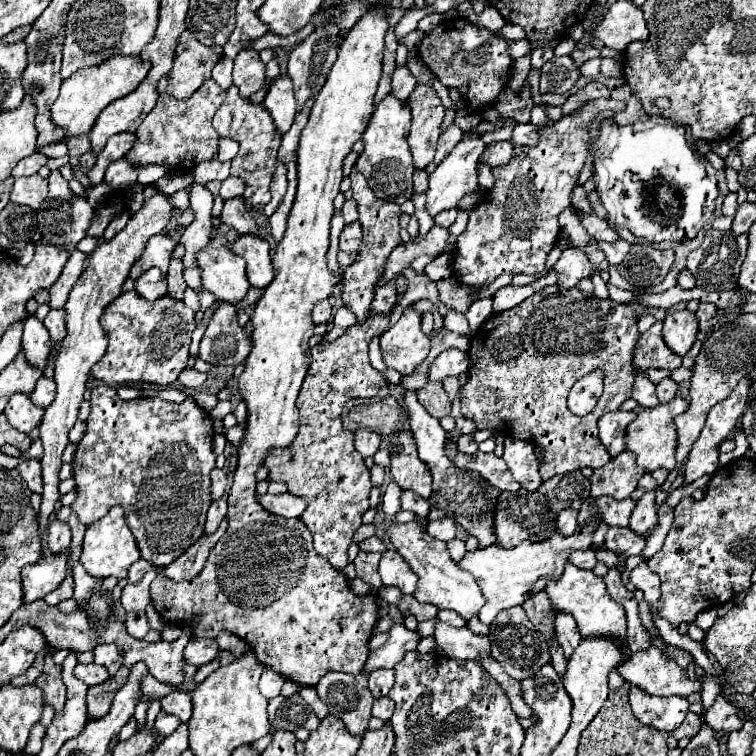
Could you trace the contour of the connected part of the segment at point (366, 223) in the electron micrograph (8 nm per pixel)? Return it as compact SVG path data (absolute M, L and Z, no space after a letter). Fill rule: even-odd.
M353 167L351 171L351 189L353 189L353 199L357 201L359 209L359 223L363 227L363 247L351 267L343 271L343 281L341 281L341 301L343 305L357 317L357 323L365 323L371 317L371 301L375 295L375 287L381 279L381 271L385 267L385 261L389 253L401 245L399 237L399 215L401 209L397 203L377 199L371 191L371 187L365 183L365 177Z

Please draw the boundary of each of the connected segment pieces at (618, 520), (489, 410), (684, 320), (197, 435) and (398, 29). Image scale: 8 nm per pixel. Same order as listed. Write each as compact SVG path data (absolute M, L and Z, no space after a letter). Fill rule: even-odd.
M595 497L591 503L597 507L597 515L601 517L603 523L607 525L617 525L617 527L627 527L629 525L629 515L635 507L633 499L609 499L609 497Z
M545 287L527 297L517 307L491 315L471 337L469 347L469 377L461 391L461 413L471 419L477 429L501 433L509 439L529 441L539 449L539 475L543 481L559 473L569 473L583 467L603 467L611 461L597 437L597 419L607 411L617 411L631 397L633 385L633 347L639 339L635 307L621 305L611 299L599 299L593 293L565 287ZM591 371L605 371L605 389L599 397L597 411L591 417L571 415L567 409L567 393L575 381Z
M683 309L677 311L669 317L665 317L665 327L663 327L663 339L667 343L667 347L677 353L677 355L685 355L691 347L691 343L697 339L697 331L699 331L699 321L697 317Z
M99 385L91 389L89 403L91 413L87 419L87 433L79 441L73 459L77 499L71 509L83 525L91 525L113 505L121 505L125 509L127 525L137 539L141 557L163 569L203 535L205 515L211 503L209 471L215 467L217 457L213 453L213 421L193 397L187 397L183 403L171 403L161 397L121 401L113 387Z
M413 7L413 9L395 25L395 35L397 35L397 39L403 39L407 33L415 31L419 19L425 17L425 15L429 15L429 13L431 13L431 7L429 7L429 9L417 9L417 7Z

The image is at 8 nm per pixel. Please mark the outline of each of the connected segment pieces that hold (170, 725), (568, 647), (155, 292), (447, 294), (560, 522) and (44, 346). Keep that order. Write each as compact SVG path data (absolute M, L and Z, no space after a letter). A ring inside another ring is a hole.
M159 713L155 719L155 729L159 729L159 733L163 733L165 737L171 735L179 725L181 725L181 721L173 715L167 715L167 713Z
M557 613L555 615L555 635L565 653L565 659L569 659L573 655L575 647L581 643L581 633L577 631L575 619L571 615Z
M153 267L153 269L145 271L139 279L135 279L135 291L147 301L155 301L157 297L167 295L167 281L165 281L165 275L161 273L161 269Z
M455 277L439 281L439 299L457 313L465 314L467 309L475 301L472 294L477 291L472 287L461 285Z
M565 509L557 515L557 531L561 535L573 535L573 531L577 529L577 511L573 509Z
M37 315L27 317L25 331L23 331L23 351L27 355L27 361L35 367L45 367L45 361L51 353L51 337L47 327L37 319Z

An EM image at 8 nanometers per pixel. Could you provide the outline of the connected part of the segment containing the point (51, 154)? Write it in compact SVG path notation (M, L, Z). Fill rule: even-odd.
M60 142L40 147L38 151L45 154L48 158L58 158L61 157L61 153L68 153L68 148L65 142Z

